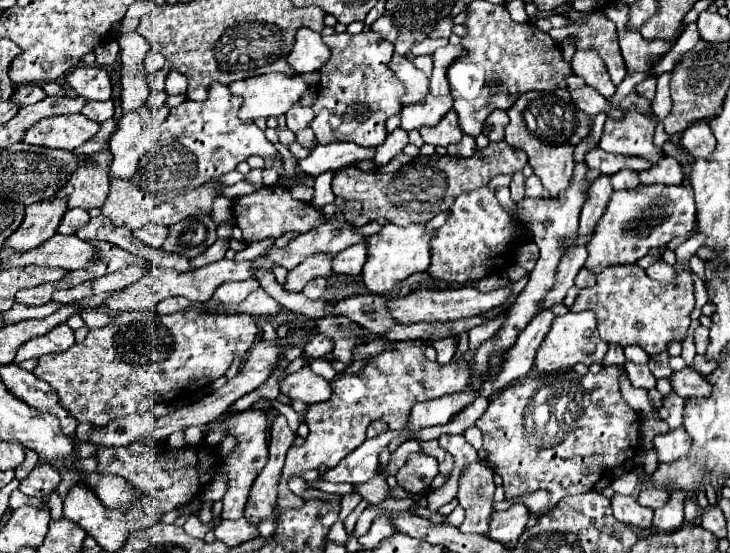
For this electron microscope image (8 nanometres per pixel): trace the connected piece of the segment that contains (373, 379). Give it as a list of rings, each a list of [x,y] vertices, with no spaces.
[[[407,340],[407,342],[395,342],[391,348],[383,350],[381,354],[367,360],[365,368],[353,374],[339,374],[335,376],[331,384],[331,398],[325,402],[311,404],[305,416],[305,422],[309,426],[309,436],[301,448],[289,448],[287,462],[283,468],[283,480],[279,482],[279,498],[277,498],[277,510],[279,508],[301,508],[303,498],[293,494],[287,486],[287,480],[291,476],[301,476],[301,472],[319,468],[321,464],[333,468],[353,452],[359,444],[365,440],[365,430],[373,420],[387,422],[393,430],[399,430],[407,424],[411,416],[411,408],[419,402],[433,400],[445,394],[461,392],[471,378],[469,362],[467,360],[451,360],[445,366],[439,366],[437,362],[431,362],[425,358],[427,350],[425,340]]]

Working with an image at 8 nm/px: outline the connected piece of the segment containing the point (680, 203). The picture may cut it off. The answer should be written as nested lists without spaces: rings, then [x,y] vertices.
[[[639,184],[639,188],[633,190],[615,190],[611,194],[611,200],[607,202],[607,208],[601,216],[601,220],[595,224],[595,232],[591,240],[587,242],[587,262],[585,268],[593,274],[603,272],[609,266],[617,264],[633,264],[635,260],[649,254],[653,248],[661,248],[667,242],[671,242],[677,236],[691,236],[695,230],[695,200],[691,186],[679,184],[679,186],[665,186],[665,184]]]

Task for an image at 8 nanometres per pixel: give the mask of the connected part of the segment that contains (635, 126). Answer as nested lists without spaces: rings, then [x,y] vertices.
[[[627,112],[627,116],[619,122],[615,120],[605,122],[599,148],[613,154],[643,156],[655,164],[655,160],[659,160],[663,152],[653,144],[653,130],[655,130],[653,118],[641,116],[637,112]]]

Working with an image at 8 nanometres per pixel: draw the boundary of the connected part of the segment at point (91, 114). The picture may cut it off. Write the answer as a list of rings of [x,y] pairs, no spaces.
[[[105,100],[105,102],[87,102],[81,112],[83,112],[87,118],[91,118],[91,120],[95,120],[95,122],[101,124],[101,122],[113,118],[115,108],[113,108],[113,102],[111,102],[111,100]]]

